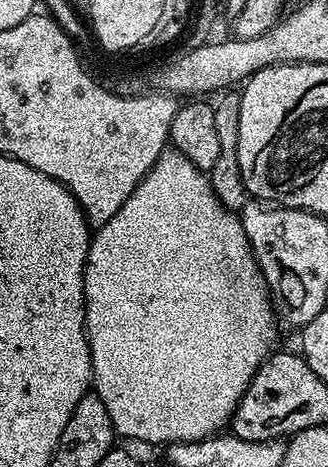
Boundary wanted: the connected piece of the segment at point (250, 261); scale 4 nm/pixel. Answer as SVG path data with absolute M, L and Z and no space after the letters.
M166 150L157 162L152 166L152 170L148 170L146 177L136 186L136 190L132 190L132 194L128 198L128 202L124 202L124 206L120 206L120 210L116 210L116 214L112 214L112 218L108 218L108 222L97 225L96 231L90 238L90 249L88 250L88 258L86 259L86 269L84 270L84 294L86 295L86 337L90 340L90 361L92 362L92 392L100 398L100 402L104 402L104 410L108 410L108 418L112 418L112 426L115 433L119 437L127 436L130 440L143 440L146 444L162 444L161 446L171 444L187 444L193 440L209 440L211 436L221 433L222 428L231 423L234 419L234 411L240 402L242 395L248 390L248 386L252 382L252 378L256 374L256 370L266 361L267 358L275 351L274 343L278 340L278 324L276 319L276 304L272 299L272 293L267 285L266 279L262 276L262 271L258 268L258 259L254 257L254 251L250 245L248 234L244 234L244 226L242 225L239 213L237 211L225 208L220 202L220 198L212 190L209 175L203 169L198 168L192 162L188 162L188 158L184 158L184 154L180 154L176 150Z

